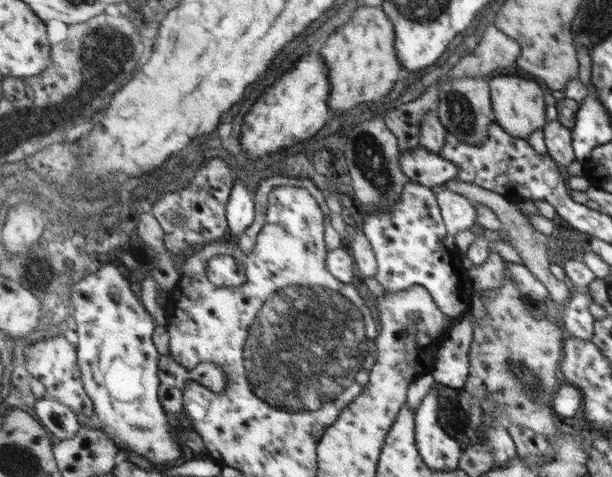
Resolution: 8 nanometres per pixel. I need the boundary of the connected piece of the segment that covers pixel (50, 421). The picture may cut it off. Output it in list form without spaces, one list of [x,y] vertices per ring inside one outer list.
[[[46,393],[45,397],[32,402],[36,416],[51,430],[57,440],[75,437],[81,427],[77,414],[63,402]]]

